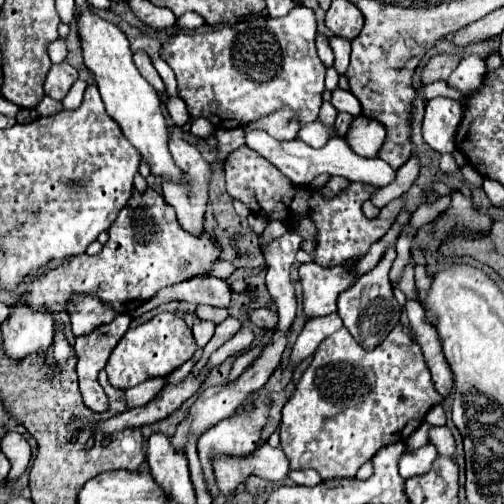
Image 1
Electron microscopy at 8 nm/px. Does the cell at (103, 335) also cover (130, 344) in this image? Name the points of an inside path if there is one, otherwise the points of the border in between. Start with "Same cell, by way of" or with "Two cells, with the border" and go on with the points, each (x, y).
Two cells, with the border (104, 369), (114, 348), (116, 348), (122, 336), (129, 329)

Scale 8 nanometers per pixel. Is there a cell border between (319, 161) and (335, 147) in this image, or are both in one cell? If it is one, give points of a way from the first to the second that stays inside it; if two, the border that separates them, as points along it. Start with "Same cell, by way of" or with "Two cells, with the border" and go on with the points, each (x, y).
Same cell, by way of (327, 155)

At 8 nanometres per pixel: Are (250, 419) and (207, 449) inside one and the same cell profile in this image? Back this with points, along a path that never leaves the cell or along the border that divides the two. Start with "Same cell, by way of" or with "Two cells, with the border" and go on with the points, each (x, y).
Same cell, by way of (224, 430)

